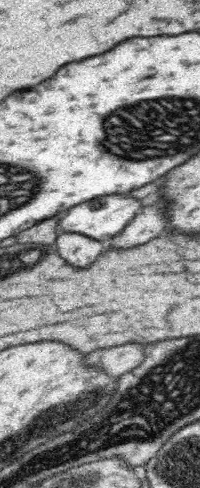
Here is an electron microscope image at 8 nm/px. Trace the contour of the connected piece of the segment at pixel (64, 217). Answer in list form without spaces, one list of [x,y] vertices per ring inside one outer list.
[[[105,195],[85,201],[60,215],[57,235],[67,232],[79,233],[107,244],[111,237],[119,235],[121,229],[139,211],[139,199],[131,195]]]

